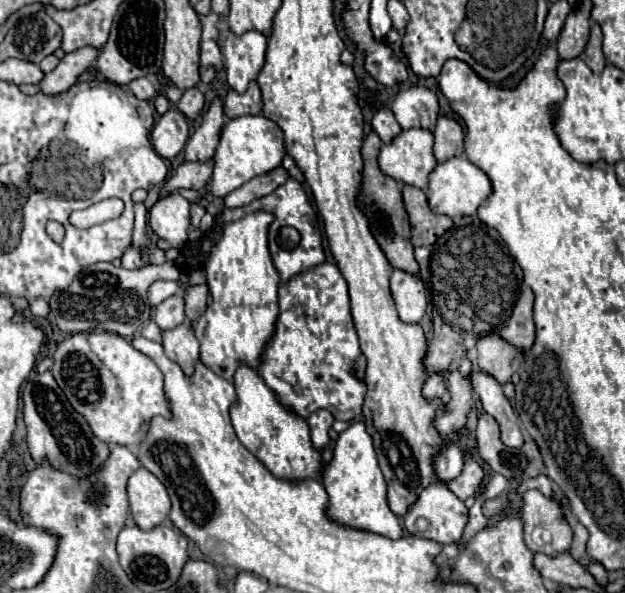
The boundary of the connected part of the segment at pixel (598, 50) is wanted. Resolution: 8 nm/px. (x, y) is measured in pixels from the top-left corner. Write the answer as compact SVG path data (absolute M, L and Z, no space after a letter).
M592 21L592 31L590 31L590 41L584 49L584 55L582 55L584 63L592 69L592 73L600 73L604 67L606 67L606 59L602 55L602 29L598 27L598 23Z

